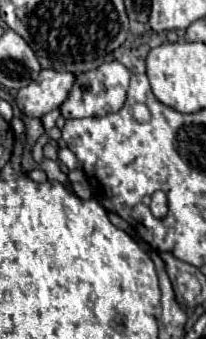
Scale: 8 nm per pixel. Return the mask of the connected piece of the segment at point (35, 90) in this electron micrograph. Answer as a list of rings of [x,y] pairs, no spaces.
[[[42,69],[34,82],[18,90],[16,104],[26,116],[40,118],[58,108],[68,98],[72,84],[74,84],[72,72]]]

